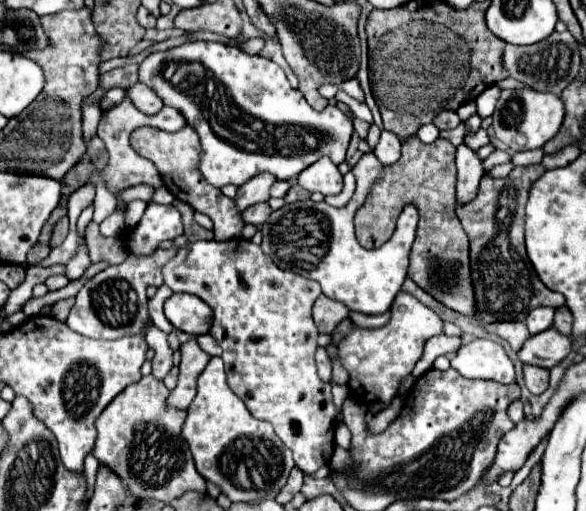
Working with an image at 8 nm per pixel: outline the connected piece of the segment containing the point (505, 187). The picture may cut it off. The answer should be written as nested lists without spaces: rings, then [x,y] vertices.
[[[543,164],[515,166],[507,178],[481,178],[477,198],[467,204],[457,204],[455,214],[461,220],[471,242],[471,278],[475,286],[477,318],[483,324],[501,320],[525,320],[529,310],[537,306],[559,308],[565,298],[543,286],[527,258],[523,222],[525,204],[531,184],[545,172]]]

